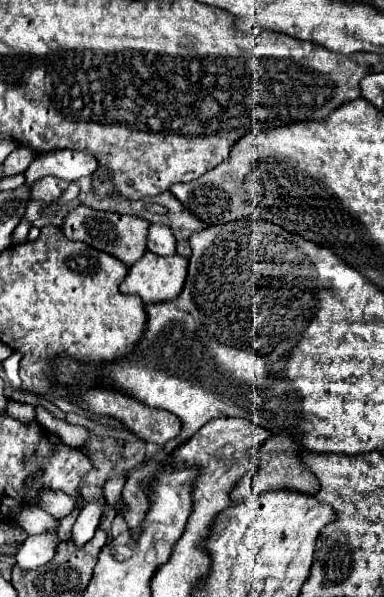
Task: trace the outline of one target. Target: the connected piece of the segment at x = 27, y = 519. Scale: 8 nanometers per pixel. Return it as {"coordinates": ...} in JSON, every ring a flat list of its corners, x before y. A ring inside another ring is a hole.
{"coordinates":[[35,505,35,509,19,509,19,517,17,523,29,533,29,535,39,535,47,529,53,529,53,525,59,525,57,519,53,519,49,513,45,513,43,509,39,509]]}

